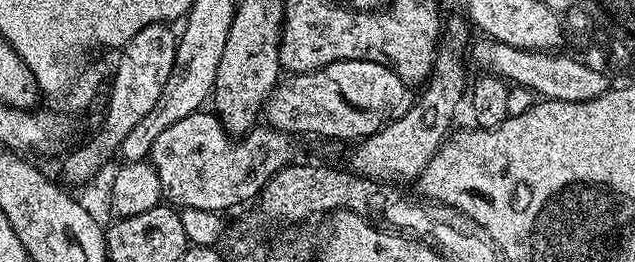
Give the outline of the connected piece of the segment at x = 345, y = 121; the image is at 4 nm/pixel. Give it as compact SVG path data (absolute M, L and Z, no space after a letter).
M334 61L316 71L287 78L278 82L268 95L262 114L267 125L290 136L302 133L350 142L362 140L387 125L392 118L401 118L414 101L411 87L391 67L376 61Z

